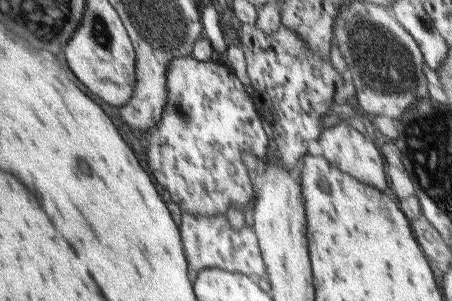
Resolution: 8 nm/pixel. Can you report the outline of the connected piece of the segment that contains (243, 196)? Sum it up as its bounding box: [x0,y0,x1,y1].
[142,57,269,217]

